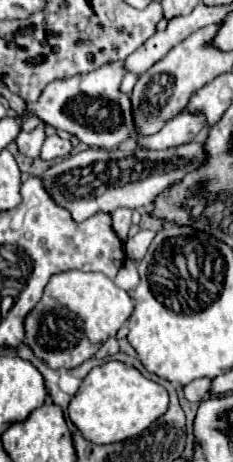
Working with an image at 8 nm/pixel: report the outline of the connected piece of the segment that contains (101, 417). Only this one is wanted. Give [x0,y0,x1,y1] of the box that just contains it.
[68,360,168,444]

